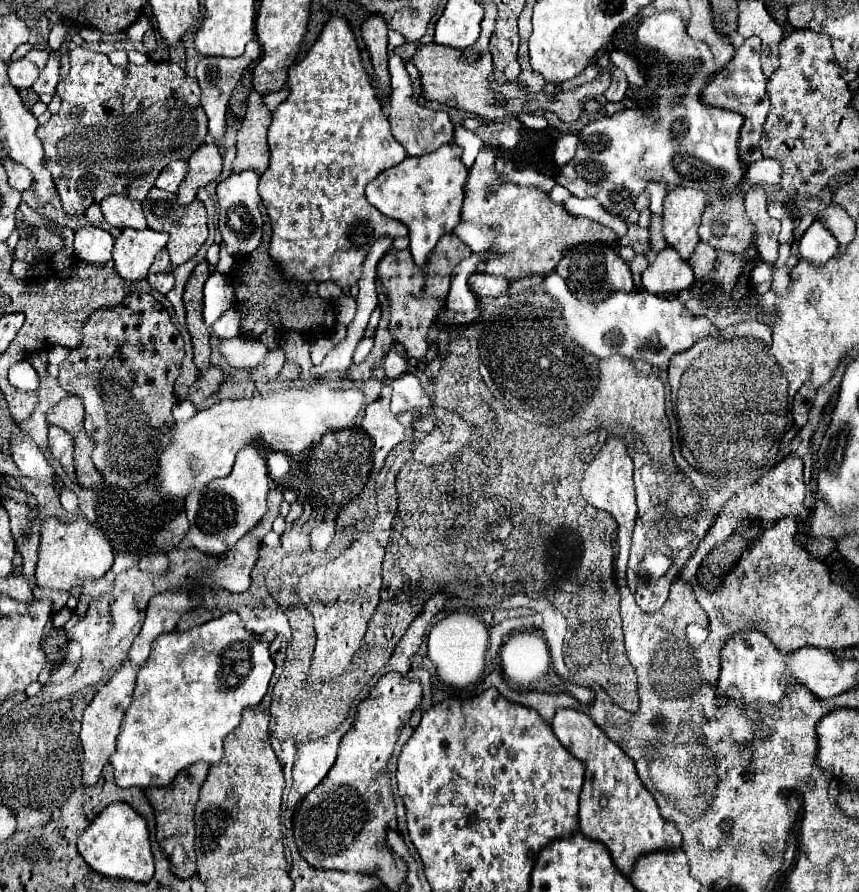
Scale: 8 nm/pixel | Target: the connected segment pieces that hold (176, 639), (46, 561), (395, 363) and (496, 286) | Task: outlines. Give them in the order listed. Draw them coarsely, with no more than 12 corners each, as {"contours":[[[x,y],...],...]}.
{"contours":[[[236,612],[160,634],[110,756],[166,786],[260,704],[274,662]],[[48,518],[36,584],[70,590],[102,578],[112,546],[90,522]],[[394,350],[384,356],[386,378],[400,378],[406,360]],[[474,274],[474,292],[498,296],[506,292],[508,280],[502,276]]]}

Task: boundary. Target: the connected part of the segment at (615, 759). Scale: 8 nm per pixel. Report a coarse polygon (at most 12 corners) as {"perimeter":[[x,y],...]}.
{"perimeter":[[590,714],[552,730],[586,766],[578,814],[624,876],[682,846],[632,758]]}

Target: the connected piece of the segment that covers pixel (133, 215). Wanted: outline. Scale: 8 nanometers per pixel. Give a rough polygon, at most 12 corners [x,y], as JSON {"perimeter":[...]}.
{"perimeter":[[106,196],[104,220],[114,228],[146,228],[142,204]]}

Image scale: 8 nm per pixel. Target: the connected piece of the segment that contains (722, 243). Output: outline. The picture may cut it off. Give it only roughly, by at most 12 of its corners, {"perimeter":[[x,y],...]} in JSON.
{"perimeter":[[744,198],[704,210],[700,240],[742,254],[752,244]]}

